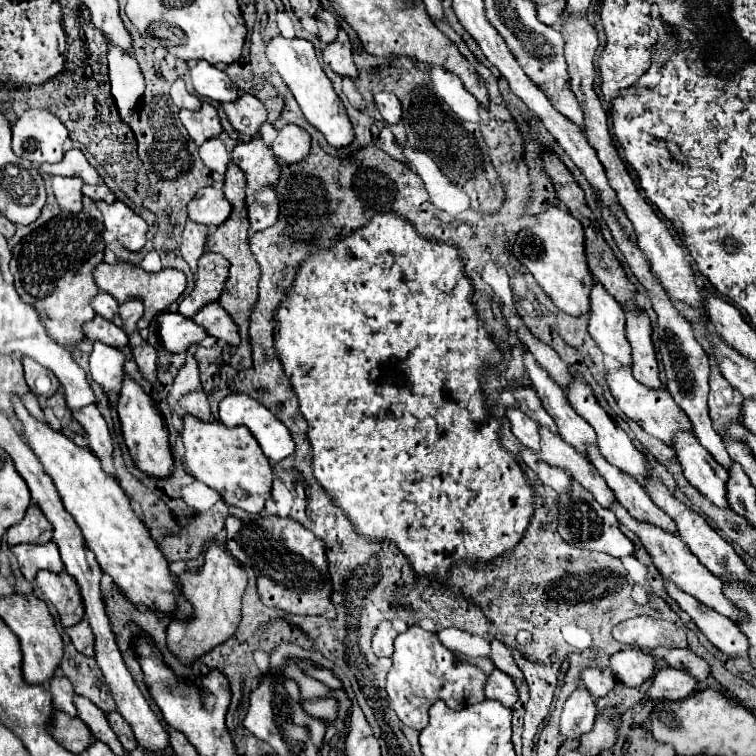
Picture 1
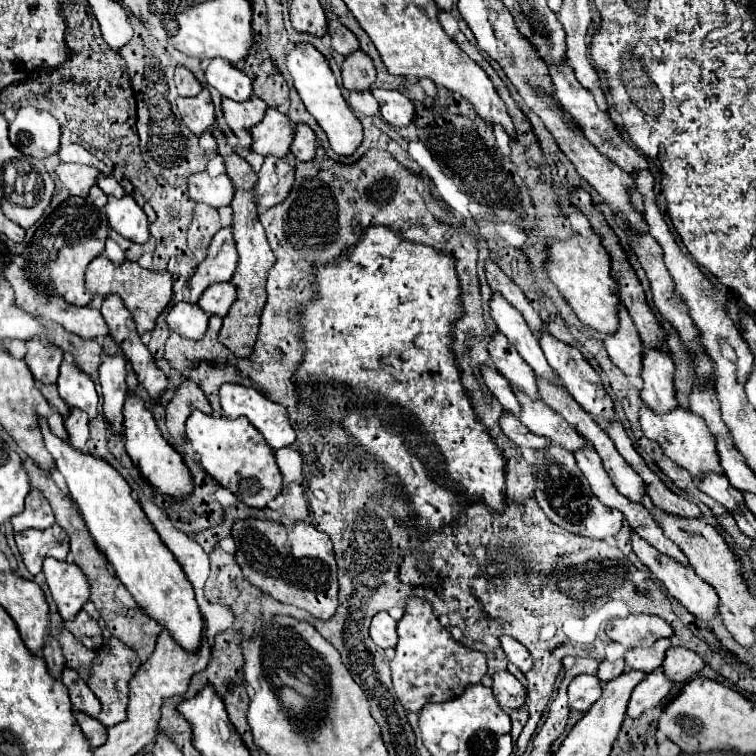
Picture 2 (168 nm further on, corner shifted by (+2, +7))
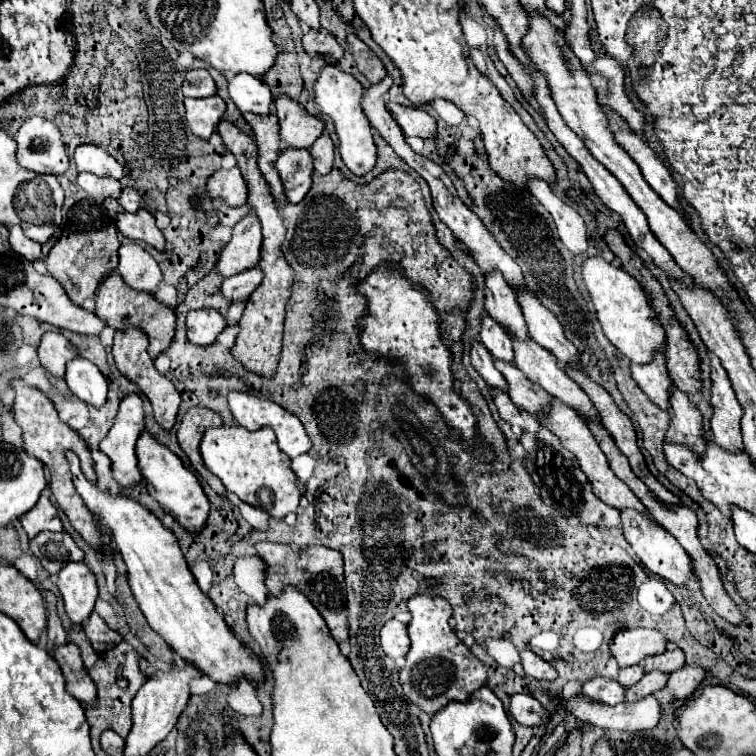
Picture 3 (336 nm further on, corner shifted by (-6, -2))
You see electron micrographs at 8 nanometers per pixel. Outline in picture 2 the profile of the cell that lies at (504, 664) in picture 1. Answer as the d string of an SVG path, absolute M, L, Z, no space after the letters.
M500 637L500 641L502 641L502 649L504 649L504 653L506 653L506 657L522 671L522 673L526 673L526 671L530 671L532 669L532 657L530 657L530 651L522 645L522 643L518 643L516 639L512 639L512 637Z

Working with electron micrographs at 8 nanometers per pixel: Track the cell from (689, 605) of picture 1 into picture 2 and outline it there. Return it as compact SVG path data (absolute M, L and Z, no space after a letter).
M632 531L630 541L632 541L632 551L638 555L638 559L652 571L652 575L654 575L656 579L660 579L660 581L666 585L668 593L670 593L674 599L678 599L692 615L696 615L696 617L702 619L702 621L708 621L708 619L716 617L716 611L718 611L718 609L716 609L716 607L718 607L718 595L716 595L716 591L714 591L708 583L704 583L704 579L700 579L700 577L696 575L696 571L694 571L690 565L684 567L682 563L676 563L676 559L670 559L668 555L656 551L650 543L646 543L640 535L636 535L636 531Z

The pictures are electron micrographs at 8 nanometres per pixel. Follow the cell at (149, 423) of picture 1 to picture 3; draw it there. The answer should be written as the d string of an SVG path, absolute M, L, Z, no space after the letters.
M148 430L142 432L136 444L136 454L138 454L138 470L142 472L150 496L162 506L166 514L170 514L178 524L184 524L186 528L202 528L204 520L208 518L208 498L198 482L198 478L182 464L182 460L162 446Z

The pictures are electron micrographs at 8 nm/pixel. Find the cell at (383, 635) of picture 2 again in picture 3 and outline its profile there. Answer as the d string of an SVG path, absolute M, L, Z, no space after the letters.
M396 618L388 620L380 630L380 642L382 642L382 650L390 658L406 656L406 652L410 648L410 638L408 638L408 632L406 632L406 624L398 622Z

